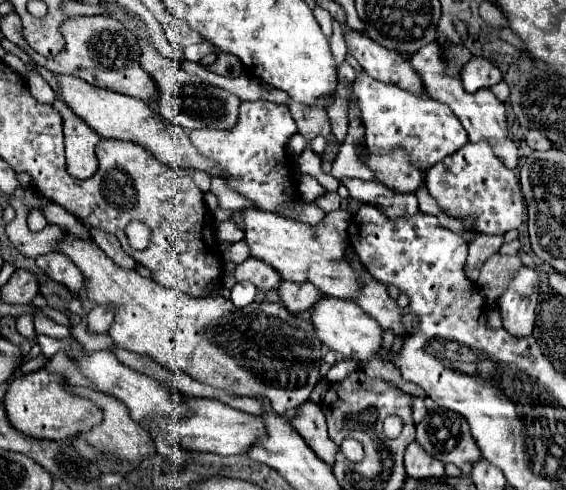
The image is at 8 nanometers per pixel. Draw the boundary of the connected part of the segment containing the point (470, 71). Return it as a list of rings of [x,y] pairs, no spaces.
[[[471,57],[471,61],[467,61],[467,65],[463,65],[461,81],[469,93],[475,93],[483,87],[491,87],[491,85],[499,83],[501,71],[485,57]]]

